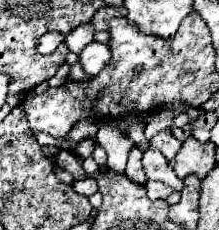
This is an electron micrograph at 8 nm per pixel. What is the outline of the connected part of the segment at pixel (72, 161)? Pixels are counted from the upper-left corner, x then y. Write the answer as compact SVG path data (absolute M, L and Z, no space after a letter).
M59 151L57 157L55 157L55 161L57 161L57 165L59 165L61 169L71 171L75 179L85 177L85 173L83 173L83 169L81 169L81 159L79 159L75 153L71 153L71 151Z

